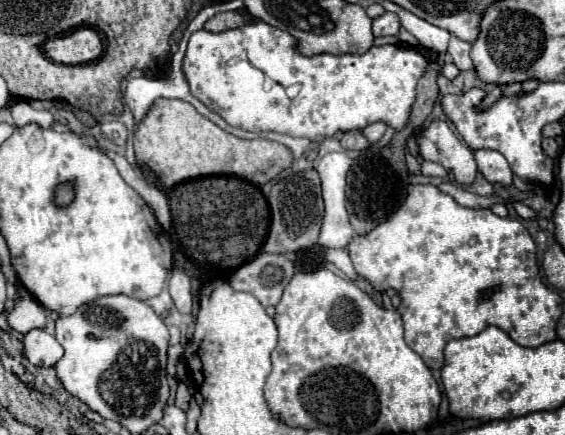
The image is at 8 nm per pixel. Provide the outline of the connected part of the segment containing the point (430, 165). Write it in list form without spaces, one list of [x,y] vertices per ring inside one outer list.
[[[423,162],[421,164],[421,174],[423,176],[439,176],[439,178],[445,178],[447,176],[447,170],[441,164],[435,164],[435,162]]]

